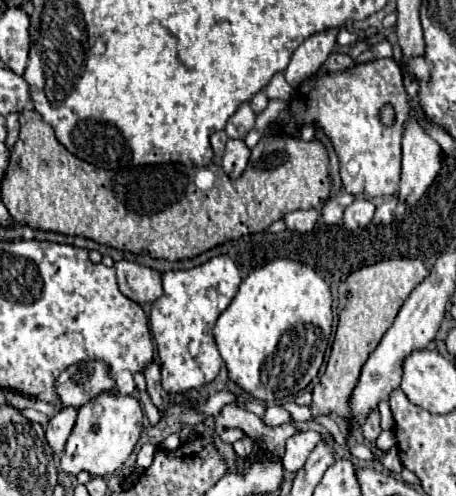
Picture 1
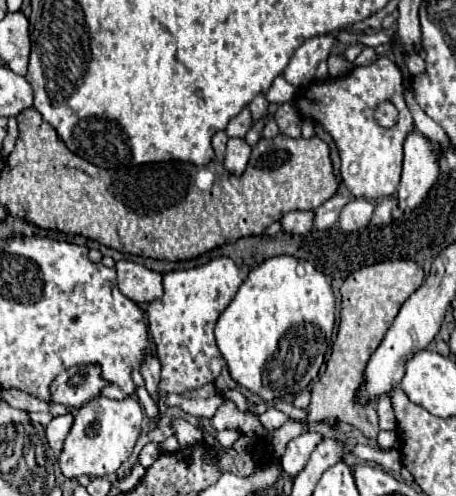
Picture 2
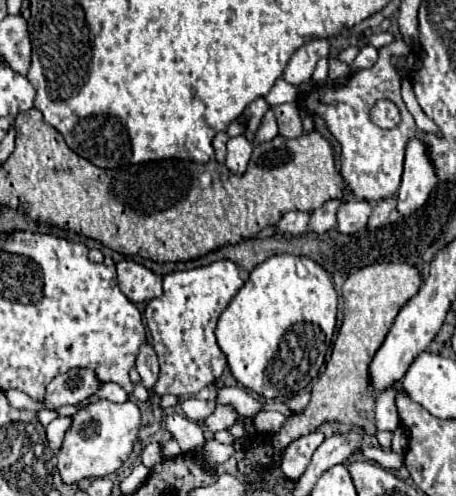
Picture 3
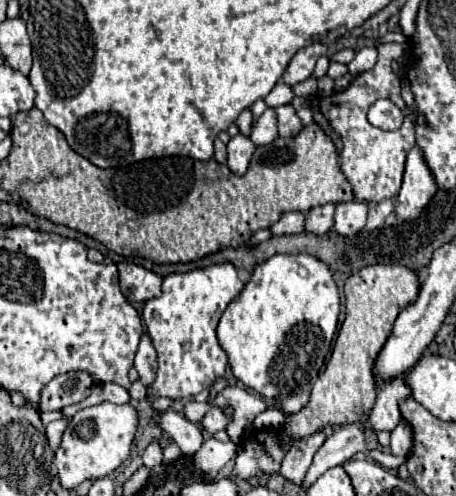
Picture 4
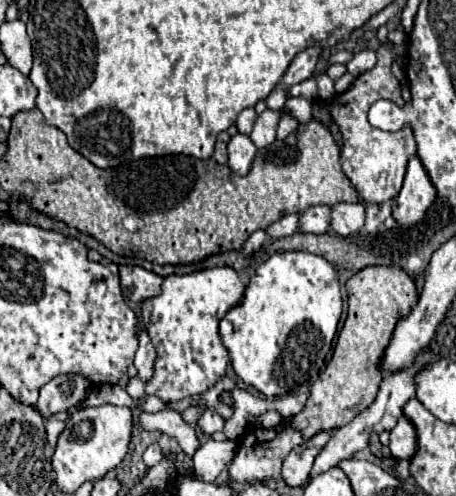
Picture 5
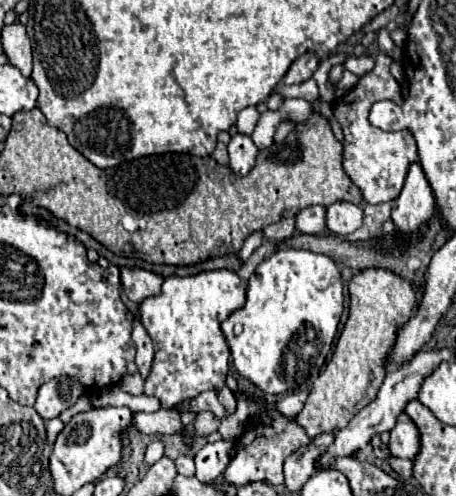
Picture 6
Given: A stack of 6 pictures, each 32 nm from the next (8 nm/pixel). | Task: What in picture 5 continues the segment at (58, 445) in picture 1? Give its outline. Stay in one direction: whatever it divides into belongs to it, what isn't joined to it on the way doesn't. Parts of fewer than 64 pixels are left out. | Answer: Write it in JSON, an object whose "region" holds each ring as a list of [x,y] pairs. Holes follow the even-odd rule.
{"region":[[[48,420],[46,424],[46,432],[48,432],[48,444],[54,448],[56,446],[56,440],[58,440],[58,434],[64,430],[64,422],[60,420]]]}

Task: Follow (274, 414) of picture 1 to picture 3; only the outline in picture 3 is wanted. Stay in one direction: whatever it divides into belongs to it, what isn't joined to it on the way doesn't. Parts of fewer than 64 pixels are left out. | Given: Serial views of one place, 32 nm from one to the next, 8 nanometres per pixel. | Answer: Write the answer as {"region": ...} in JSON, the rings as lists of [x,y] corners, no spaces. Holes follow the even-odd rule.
{"region":[[[262,410],[262,412],[258,412],[254,416],[256,428],[260,432],[268,432],[268,434],[278,432],[278,428],[284,424],[284,420],[286,420],[286,416],[280,414],[280,412],[276,412],[276,410]]]}

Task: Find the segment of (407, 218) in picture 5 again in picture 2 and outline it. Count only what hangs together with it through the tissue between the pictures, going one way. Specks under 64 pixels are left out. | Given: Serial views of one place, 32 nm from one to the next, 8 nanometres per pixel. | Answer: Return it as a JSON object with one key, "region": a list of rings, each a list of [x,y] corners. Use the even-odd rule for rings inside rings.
{"region":[[[412,132],[404,142],[404,170],[398,190],[398,206],[404,212],[418,208],[436,180],[438,164],[434,144],[420,132]]]}

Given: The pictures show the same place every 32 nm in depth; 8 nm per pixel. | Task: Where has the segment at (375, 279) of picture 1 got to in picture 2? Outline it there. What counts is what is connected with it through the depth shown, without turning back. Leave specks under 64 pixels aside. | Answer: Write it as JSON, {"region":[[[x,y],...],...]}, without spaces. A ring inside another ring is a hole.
{"region":[[[398,260],[398,262],[380,262],[380,264],[364,266],[356,272],[352,272],[344,280],[344,284],[340,288],[340,294],[342,294],[340,316],[342,318],[340,318],[338,336],[332,346],[330,362],[326,362],[325,372],[319,376],[317,383],[312,388],[312,402],[308,406],[306,420],[290,418],[282,428],[278,428],[274,432],[266,432],[260,426],[256,414],[244,414],[232,402],[224,402],[216,410],[216,414],[210,418],[212,430],[242,428],[242,432],[250,438],[262,436],[268,442],[268,448],[272,448],[272,452],[276,452],[276,456],[284,454],[284,448],[292,438],[308,432],[310,424],[318,424],[324,420],[336,420],[336,422],[356,426],[358,430],[364,432],[364,436],[376,438],[380,429],[374,404],[364,404],[364,406],[358,404],[356,394],[364,382],[364,372],[366,372],[366,364],[368,364],[370,356],[380,346],[382,338],[386,336],[388,328],[392,326],[402,304],[420,288],[422,278],[424,278],[424,270],[420,264],[410,262],[410,260]]]}

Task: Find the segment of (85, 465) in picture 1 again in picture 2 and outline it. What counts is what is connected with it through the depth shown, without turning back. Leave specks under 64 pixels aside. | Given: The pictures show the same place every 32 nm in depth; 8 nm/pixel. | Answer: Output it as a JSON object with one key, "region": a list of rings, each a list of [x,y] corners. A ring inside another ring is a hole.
{"region":[[[98,396],[86,402],[76,410],[74,424],[64,440],[64,448],[58,456],[60,472],[66,480],[78,480],[82,474],[86,476],[108,476],[114,474],[122,462],[128,460],[132,448],[140,436],[142,426],[142,408],[136,398],[128,396],[122,402],[108,400]]]}

